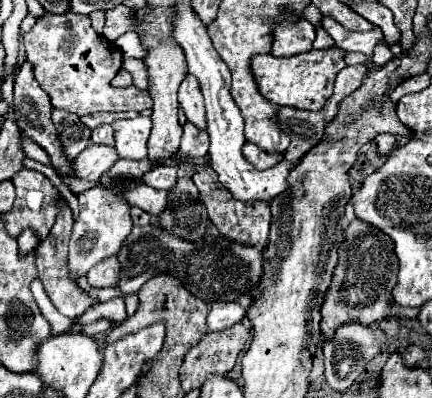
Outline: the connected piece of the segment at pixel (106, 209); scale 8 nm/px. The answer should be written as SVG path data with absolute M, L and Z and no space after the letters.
M92 187L88 191L78 193L76 197L78 197L80 213L78 213L78 219L74 221L70 243L68 243L68 275L74 281L84 277L88 269L100 263L102 259L118 255L118 251L122 249L122 243L132 231L130 205L122 197L118 197L114 191Z

